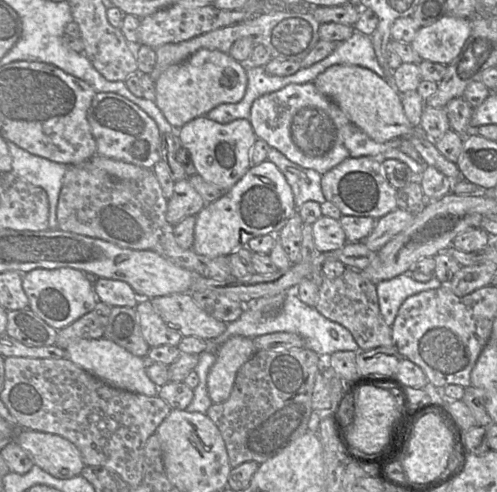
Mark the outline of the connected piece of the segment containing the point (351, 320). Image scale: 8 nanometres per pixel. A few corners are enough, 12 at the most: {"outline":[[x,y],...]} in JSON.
{"outline":[[346,268],[315,308],[361,351],[393,346],[377,284]]}

